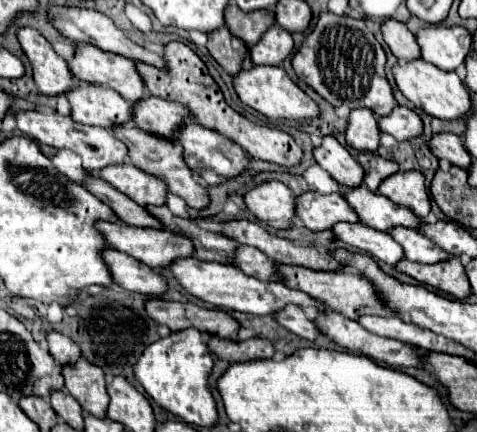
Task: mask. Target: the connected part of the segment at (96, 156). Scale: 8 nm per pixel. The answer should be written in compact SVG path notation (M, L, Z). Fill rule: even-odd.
M52 110L52 112L20 112L20 114L16 114L16 124L26 136L38 140L40 144L52 146L56 150L68 148L68 150L80 154L88 174L94 174L110 164L124 164L128 158L126 144L120 142L110 130L100 130L94 126L80 126L72 118L60 116L56 110Z

